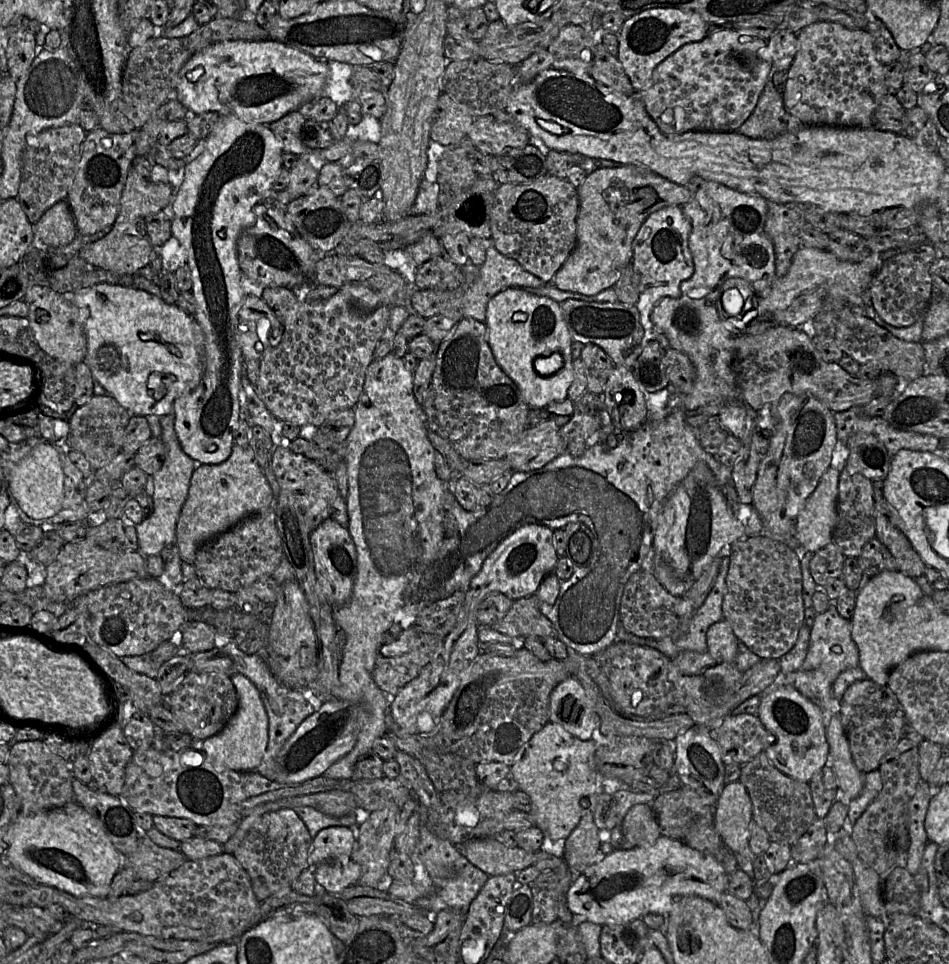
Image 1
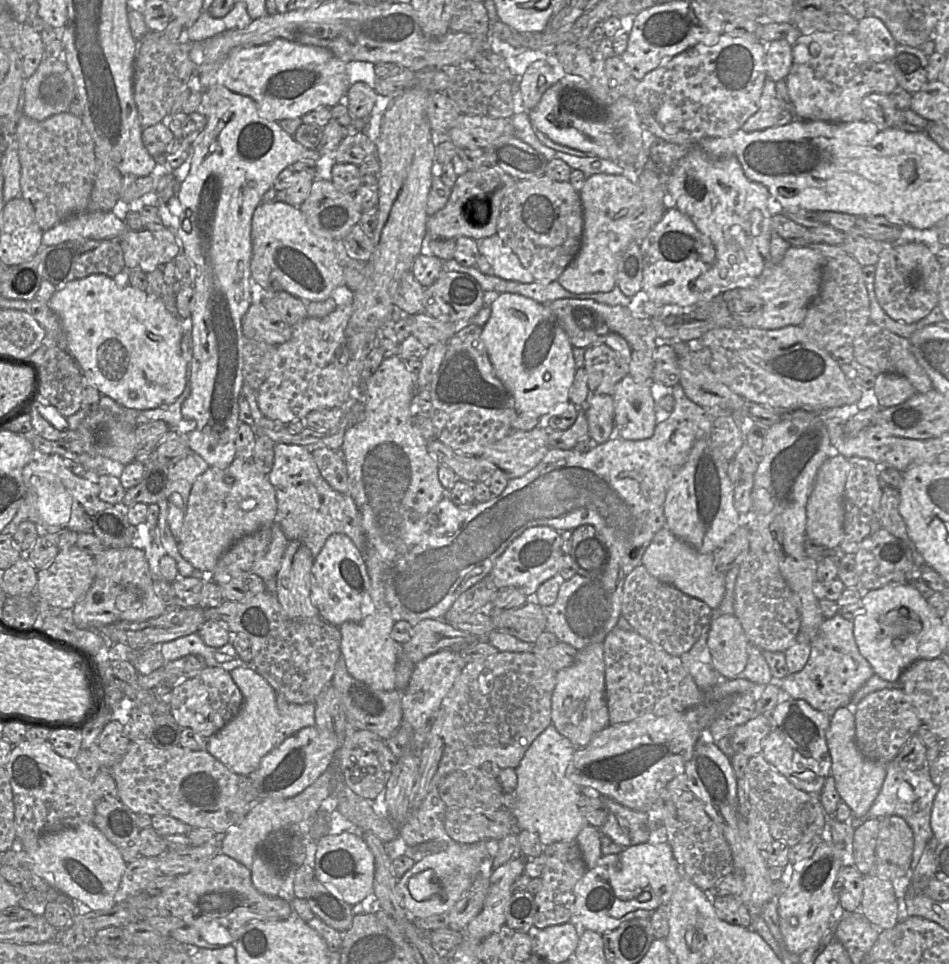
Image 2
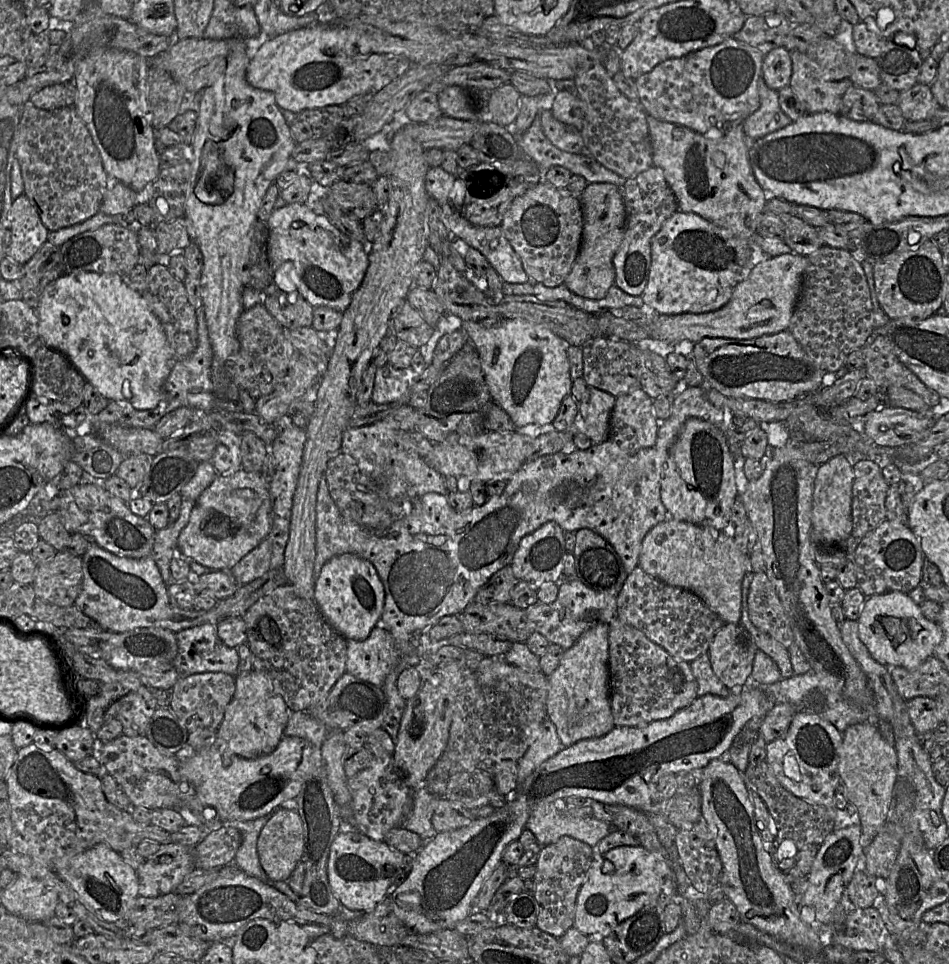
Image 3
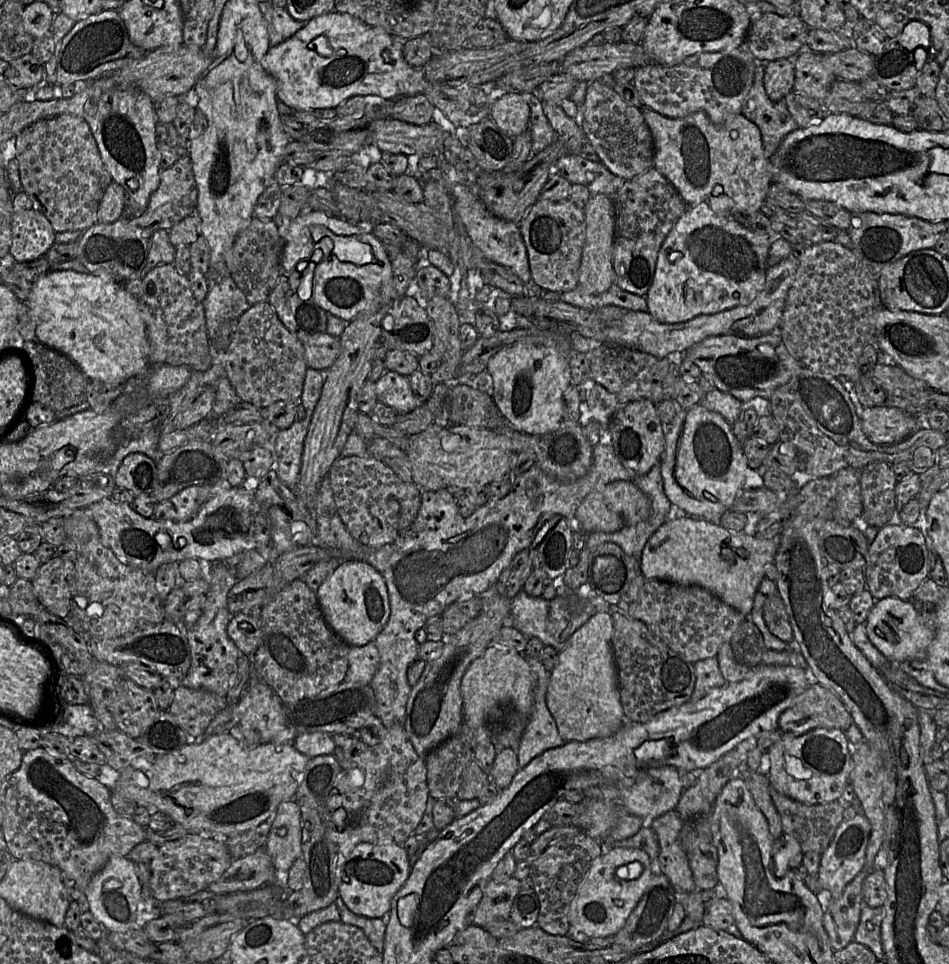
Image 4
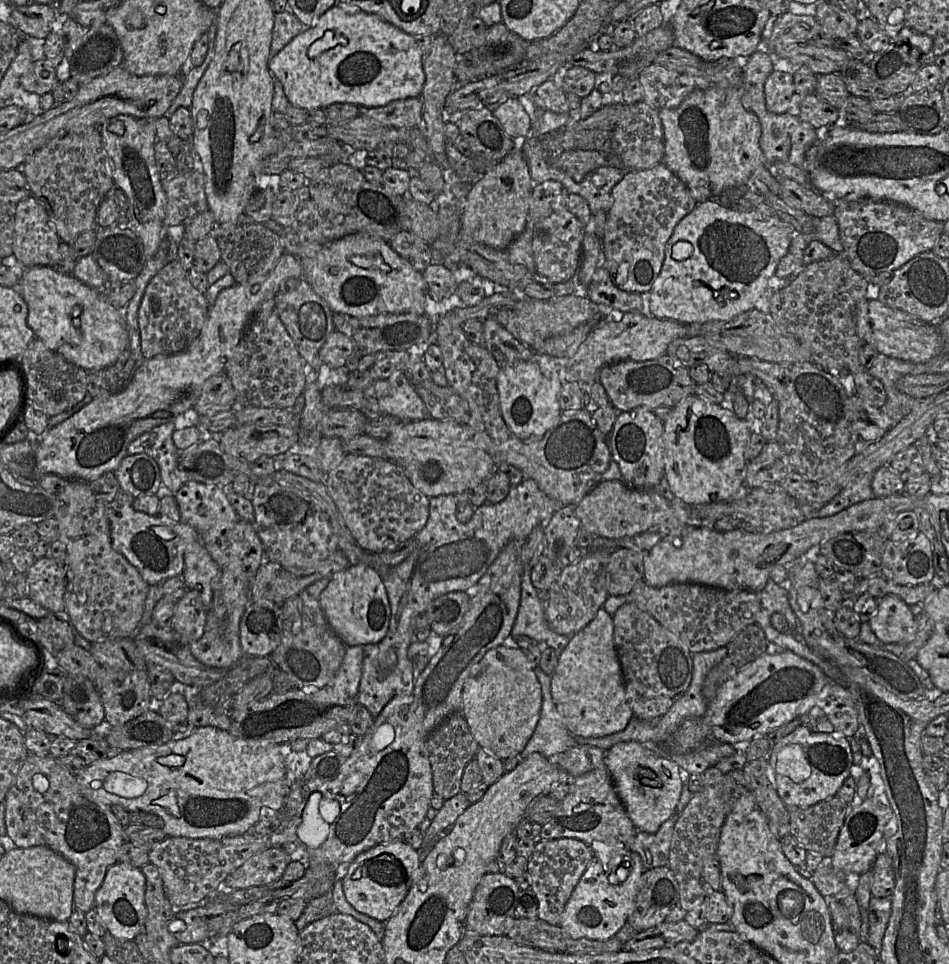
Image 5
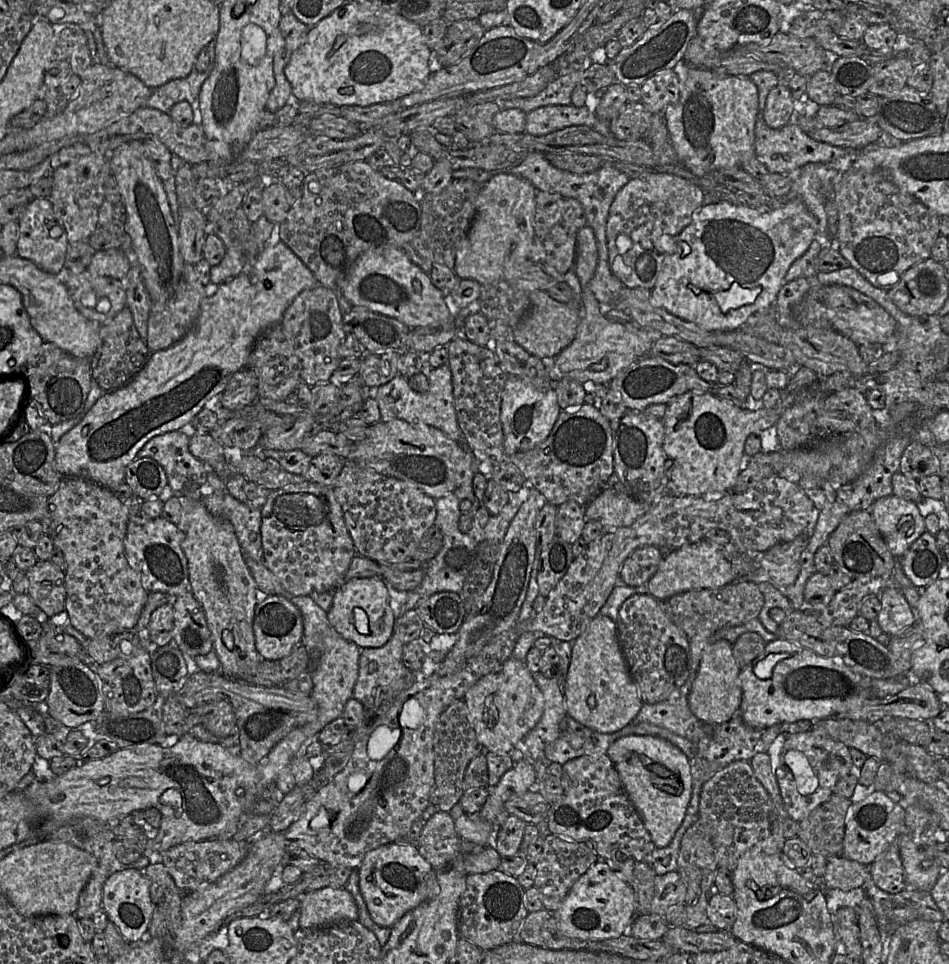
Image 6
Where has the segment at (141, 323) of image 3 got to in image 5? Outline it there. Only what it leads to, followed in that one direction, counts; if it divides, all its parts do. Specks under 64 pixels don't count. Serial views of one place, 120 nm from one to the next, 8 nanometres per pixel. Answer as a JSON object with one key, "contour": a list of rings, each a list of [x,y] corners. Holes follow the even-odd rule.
{"contour":[[[50,266],[28,267],[22,273],[18,290],[27,304],[27,324],[35,338],[74,365],[87,371],[102,369],[114,364],[128,347],[129,335],[123,309],[111,305],[97,289],[84,284],[72,274],[61,273]]]}

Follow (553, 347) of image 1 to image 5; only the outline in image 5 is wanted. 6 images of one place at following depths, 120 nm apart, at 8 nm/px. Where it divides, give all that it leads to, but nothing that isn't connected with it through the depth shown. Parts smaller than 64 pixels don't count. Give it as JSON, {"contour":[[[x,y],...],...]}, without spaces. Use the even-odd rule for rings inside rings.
{"contour":[[[534,360],[502,366],[497,375],[497,390],[501,416],[509,430],[522,440],[542,438],[560,420],[562,386],[558,372],[551,372],[551,377],[547,377]]]}

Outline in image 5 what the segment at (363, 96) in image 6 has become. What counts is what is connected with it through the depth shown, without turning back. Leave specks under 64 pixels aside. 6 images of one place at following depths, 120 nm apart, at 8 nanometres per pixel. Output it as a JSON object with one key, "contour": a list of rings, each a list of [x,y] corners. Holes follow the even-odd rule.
{"contour":[[[334,5],[312,26],[306,27],[280,52],[272,56],[268,61],[268,68],[274,79],[282,84],[289,103],[310,112],[325,109],[332,104],[354,104],[360,108],[373,108],[395,100],[420,97],[425,83],[423,61],[414,36],[374,14],[363,11],[348,13]]]}

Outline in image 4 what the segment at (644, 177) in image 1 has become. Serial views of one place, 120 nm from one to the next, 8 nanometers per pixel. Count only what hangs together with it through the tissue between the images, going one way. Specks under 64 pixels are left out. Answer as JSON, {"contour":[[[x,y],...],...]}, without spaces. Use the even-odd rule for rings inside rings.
{"contour":[[[604,194],[591,195],[583,209],[585,220],[585,244],[579,268],[578,287],[590,295],[598,295],[614,283],[612,252],[615,234],[615,210],[613,198]]]}

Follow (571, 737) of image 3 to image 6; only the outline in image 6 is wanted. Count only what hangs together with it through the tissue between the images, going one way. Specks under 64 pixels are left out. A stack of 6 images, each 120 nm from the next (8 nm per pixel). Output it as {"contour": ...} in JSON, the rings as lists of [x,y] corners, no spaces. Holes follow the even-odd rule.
{"contour":[[[598,614],[572,642],[571,662],[564,682],[566,713],[600,733],[614,733],[634,721],[643,702],[625,662],[616,622]]]}

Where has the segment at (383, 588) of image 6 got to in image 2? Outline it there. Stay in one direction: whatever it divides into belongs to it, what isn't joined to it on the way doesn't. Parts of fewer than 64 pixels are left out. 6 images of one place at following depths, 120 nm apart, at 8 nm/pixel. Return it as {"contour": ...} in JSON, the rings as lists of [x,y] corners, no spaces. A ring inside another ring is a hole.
{"contour":[[[345,534],[330,535],[312,566],[311,599],[320,616],[333,626],[360,622],[369,614],[371,581],[361,553]]]}

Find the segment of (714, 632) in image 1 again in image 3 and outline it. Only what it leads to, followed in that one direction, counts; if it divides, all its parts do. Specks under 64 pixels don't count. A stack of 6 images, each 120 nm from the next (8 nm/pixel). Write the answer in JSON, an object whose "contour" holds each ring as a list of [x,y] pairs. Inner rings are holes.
{"contour":[[[725,623],[715,634],[708,649],[714,674],[732,692],[750,684],[757,648],[752,637],[741,627]]]}

